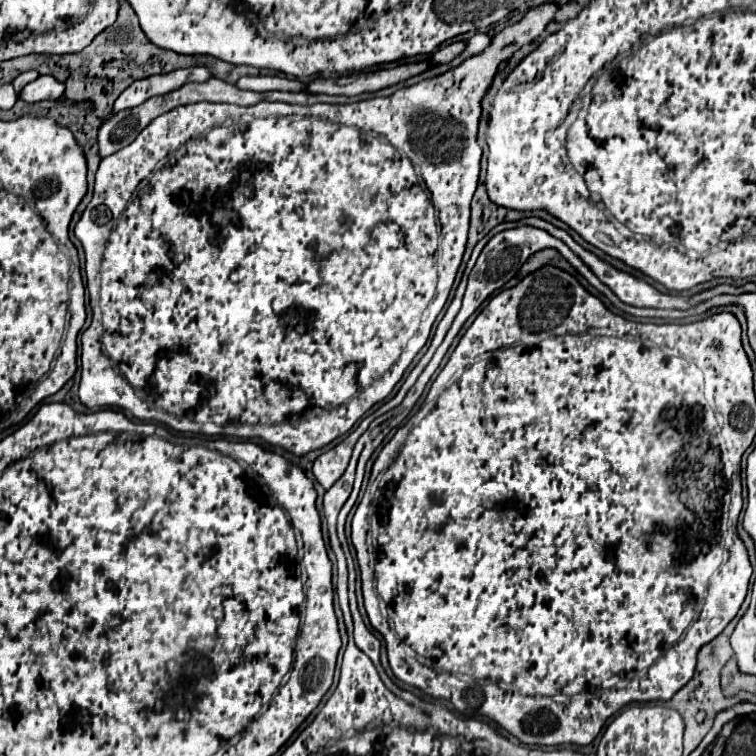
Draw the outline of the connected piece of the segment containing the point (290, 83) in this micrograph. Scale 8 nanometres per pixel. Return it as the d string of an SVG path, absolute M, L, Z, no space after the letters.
M245 76L241 77L236 86L243 90L251 90L259 93L268 91L292 91L300 92L305 88L305 84L294 79L280 76Z

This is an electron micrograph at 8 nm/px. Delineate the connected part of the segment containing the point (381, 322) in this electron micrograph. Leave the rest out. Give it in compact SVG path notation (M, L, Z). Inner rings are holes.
M553 3L531 9L519 23L499 31L491 39L491 45L479 55L465 59L461 65L433 79L401 87L389 97L373 97L347 105L259 101L253 107L237 107L227 103L193 103L155 117L131 145L105 157L95 175L93 199L75 225L75 235L85 249L86 289L93 310L91 325L81 339L81 403L91 411L119 407L135 420L160 423L177 433L265 439L295 455L321 449L345 435L375 403L381 403L393 391L417 351L429 339L465 253L469 203L477 189L481 161L481 147L475 139L481 117L481 99L491 87L499 63L509 59L521 45L539 37L557 9L559 7ZM145 177L149 177L149 193L137 193L131 199Z

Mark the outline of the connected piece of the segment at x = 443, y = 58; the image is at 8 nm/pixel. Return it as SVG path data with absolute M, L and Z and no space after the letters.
M455 41L455 43L449 43L449 45L445 45L445 47L441 47L439 51L435 51L429 59L427 59L427 63L431 63L431 65L441 65L441 63L449 63L455 55L459 55L461 51L463 51L463 47L465 47L465 43L463 41Z

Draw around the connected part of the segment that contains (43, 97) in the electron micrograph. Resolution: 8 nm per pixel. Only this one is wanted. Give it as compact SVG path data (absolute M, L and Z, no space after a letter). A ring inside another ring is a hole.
M39 75L35 81L25 85L19 93L21 101L27 103L37 103L37 101L55 101L63 95L65 85L61 85L55 77L49 75Z

